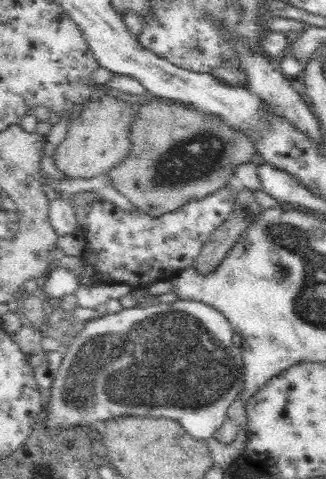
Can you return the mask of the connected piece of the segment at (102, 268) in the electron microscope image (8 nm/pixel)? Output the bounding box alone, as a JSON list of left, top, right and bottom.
[81,185,237,289]

